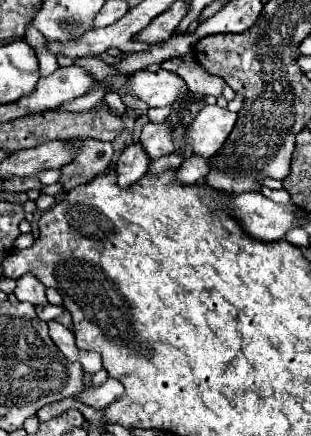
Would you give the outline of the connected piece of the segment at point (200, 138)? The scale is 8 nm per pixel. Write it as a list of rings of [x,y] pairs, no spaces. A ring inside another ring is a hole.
[[[217,104],[203,106],[197,118],[189,124],[185,144],[191,146],[195,154],[203,158],[211,158],[229,138],[235,122],[237,122],[235,112],[229,112],[227,108],[219,108]]]

